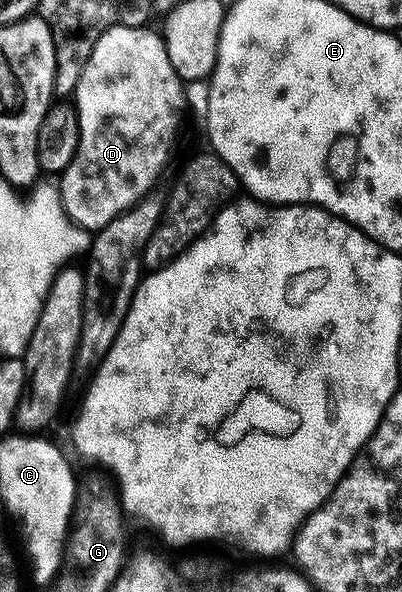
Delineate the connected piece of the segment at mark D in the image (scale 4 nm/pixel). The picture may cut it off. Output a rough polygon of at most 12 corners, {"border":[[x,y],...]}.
{"border":[[114,25],[57,181],[98,231],[150,194],[187,105],[163,38]]}

